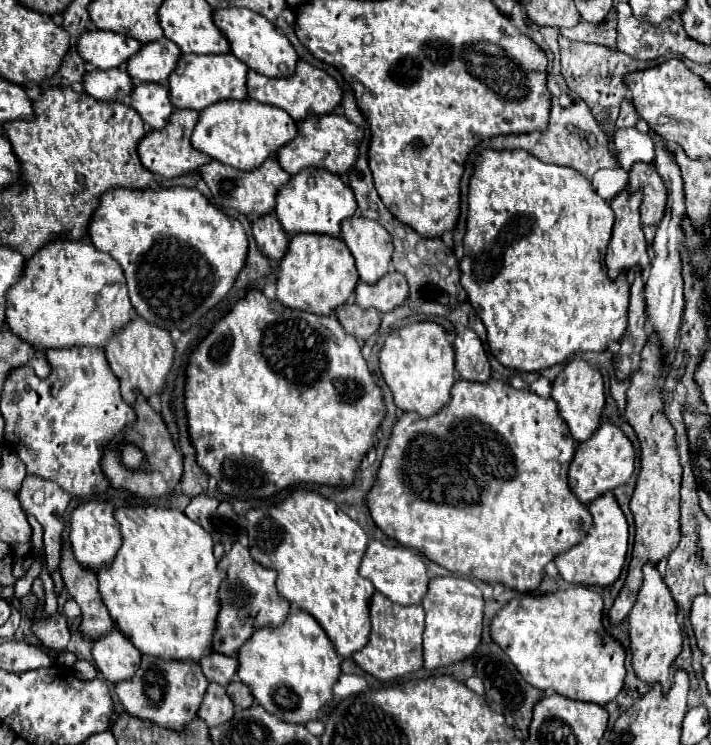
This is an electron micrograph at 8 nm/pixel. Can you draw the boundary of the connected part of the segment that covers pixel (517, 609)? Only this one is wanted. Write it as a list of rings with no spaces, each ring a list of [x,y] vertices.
[[[577,585],[569,590],[557,590],[543,596],[513,598],[491,622],[491,638],[507,652],[521,676],[539,690],[553,690],[571,700],[595,702],[605,706],[613,700],[625,682],[625,648],[619,640],[611,638],[603,626],[603,598],[595,590]]]

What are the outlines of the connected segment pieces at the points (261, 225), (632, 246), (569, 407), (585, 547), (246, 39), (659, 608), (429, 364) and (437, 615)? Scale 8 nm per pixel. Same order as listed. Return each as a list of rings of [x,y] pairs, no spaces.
[[[265,214],[253,222],[253,236],[257,240],[257,248],[269,258],[279,262],[289,244],[289,236],[285,234],[283,226],[279,224],[275,214]]]
[[[623,188],[609,202],[615,212],[613,236],[605,256],[605,264],[611,278],[617,278],[621,270],[631,270],[631,268],[643,270],[649,264],[647,242],[639,222],[641,198],[643,198],[641,194],[629,192],[629,188]]]
[[[573,358],[563,372],[559,372],[559,376],[553,382],[553,400],[559,406],[559,414],[565,418],[573,438],[577,442],[583,442],[587,438],[591,438],[591,434],[599,428],[601,424],[601,412],[605,408],[605,384],[603,384],[603,376],[597,368],[593,368],[589,362]]]
[[[613,492],[601,494],[595,502],[591,502],[589,512],[593,514],[591,530],[567,554],[559,554],[555,558],[555,564],[559,568],[561,578],[571,584],[607,586],[607,584],[613,584],[623,572],[627,548],[629,548],[629,524],[625,520],[623,510],[617,504],[617,498],[613,496]]]
[[[219,8],[213,12],[213,18],[219,30],[231,42],[231,54],[237,56],[241,62],[245,62],[251,70],[257,70],[259,74],[265,74],[269,78],[285,78],[295,72],[295,66],[299,62],[295,48],[261,14],[255,14],[253,10],[247,10],[247,8],[245,10],[243,8]]]
[[[643,566],[643,586],[637,594],[637,602],[627,616],[629,622],[629,636],[631,636],[631,652],[633,652],[633,668],[635,674],[647,682],[647,684],[661,684],[663,690],[669,690],[671,686],[671,664],[681,652],[683,636],[681,626],[677,622],[677,606],[671,598],[671,592],[667,590],[667,584],[663,582],[661,572],[657,566]]]
[[[417,322],[397,328],[379,352],[379,368],[395,396],[397,408],[421,416],[437,414],[451,400],[451,388],[457,382],[455,348],[445,328],[435,322]]]
[[[445,576],[429,582],[429,592],[423,598],[425,608],[425,632],[423,632],[423,656],[425,668],[435,670],[439,666],[451,666],[465,662],[475,654],[483,634],[483,592],[465,578]]]

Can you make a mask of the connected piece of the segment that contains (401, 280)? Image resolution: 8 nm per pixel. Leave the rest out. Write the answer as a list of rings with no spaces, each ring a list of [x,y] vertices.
[[[389,272],[373,286],[359,282],[355,288],[355,296],[355,304],[361,308],[377,308],[379,312],[391,312],[405,304],[405,300],[409,298],[409,286],[403,274]]]

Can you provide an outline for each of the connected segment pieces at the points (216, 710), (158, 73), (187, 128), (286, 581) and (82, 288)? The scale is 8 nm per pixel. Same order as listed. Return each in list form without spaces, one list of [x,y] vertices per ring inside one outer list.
[[[211,682],[205,694],[205,700],[199,708],[199,718],[203,718],[209,726],[219,726],[223,722],[229,722],[235,714],[235,704],[227,696],[225,688]]]
[[[161,38],[149,44],[143,44],[139,54],[129,58],[127,72],[135,82],[167,82],[179,64],[181,50],[175,42]]]
[[[177,110],[171,114],[169,124],[163,130],[151,130],[145,134],[145,138],[139,142],[139,158],[147,170],[153,174],[161,174],[163,178],[179,178],[187,172],[197,172],[201,166],[211,162],[207,154],[197,152],[191,146],[191,134],[195,128],[195,122],[199,120],[199,112],[195,110]]]
[[[295,488],[287,498],[271,508],[249,510],[245,518],[249,532],[249,552],[259,564],[277,572],[279,594],[299,610],[311,614],[321,624],[339,656],[351,658],[355,650],[361,650],[371,632],[367,602],[371,602],[371,594],[375,592],[373,584],[359,574],[361,558],[369,542],[361,526],[353,522],[345,512],[337,510],[331,500],[307,488]]]
[[[55,240],[49,246],[43,246],[31,260],[25,264],[25,276],[9,290],[7,294],[7,326],[25,342],[39,350],[51,348],[79,348],[93,346],[103,350],[111,340],[111,334],[117,334],[133,320],[133,306],[127,294],[125,274],[119,264],[109,254],[103,254],[91,246],[91,242],[75,240]]]

